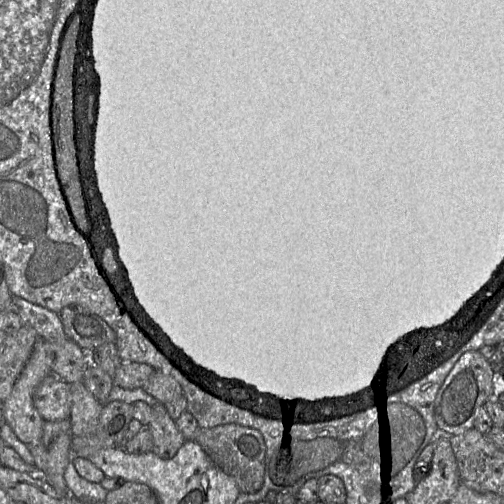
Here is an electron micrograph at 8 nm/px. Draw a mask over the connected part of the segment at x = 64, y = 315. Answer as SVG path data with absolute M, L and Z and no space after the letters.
M69 306L59 313L65 335L88 354L107 343L115 343L115 332L98 316Z

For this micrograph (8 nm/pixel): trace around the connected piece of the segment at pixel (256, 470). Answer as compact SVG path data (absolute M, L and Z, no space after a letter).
M237 424L200 428L194 439L209 456L211 461L231 476L243 494L261 490L265 481L267 445L259 431Z

